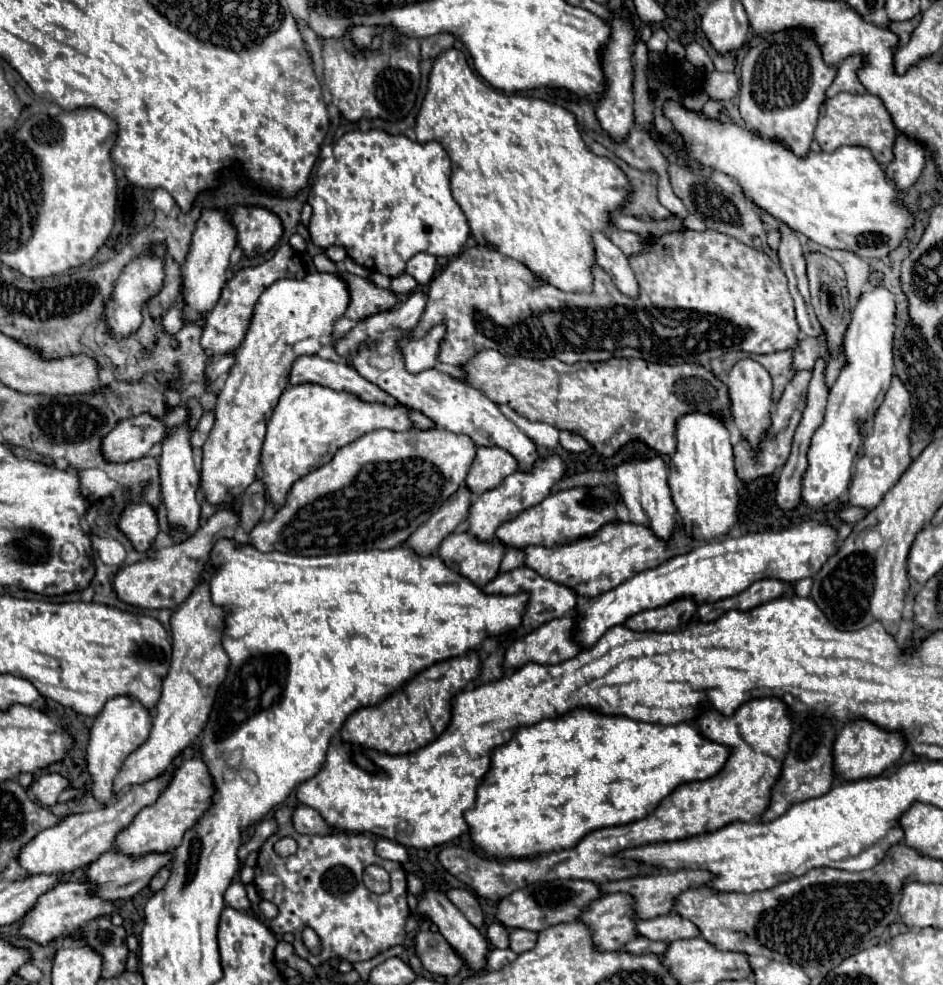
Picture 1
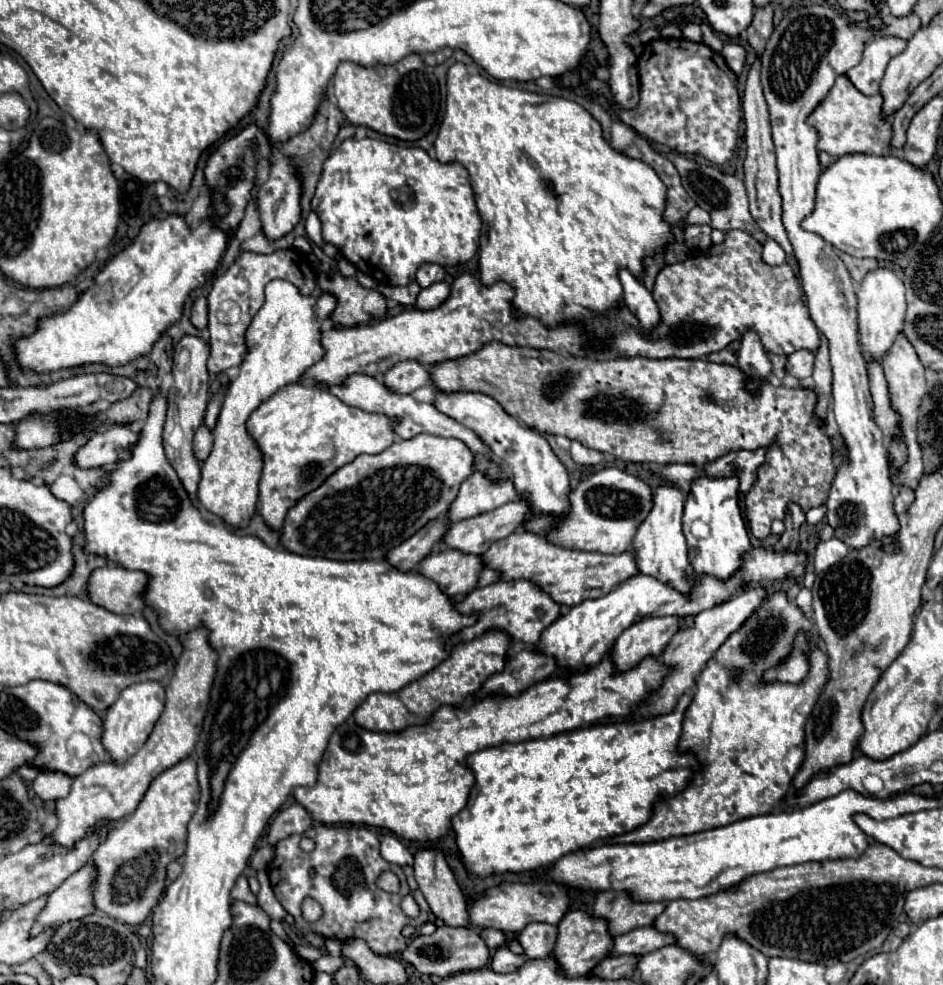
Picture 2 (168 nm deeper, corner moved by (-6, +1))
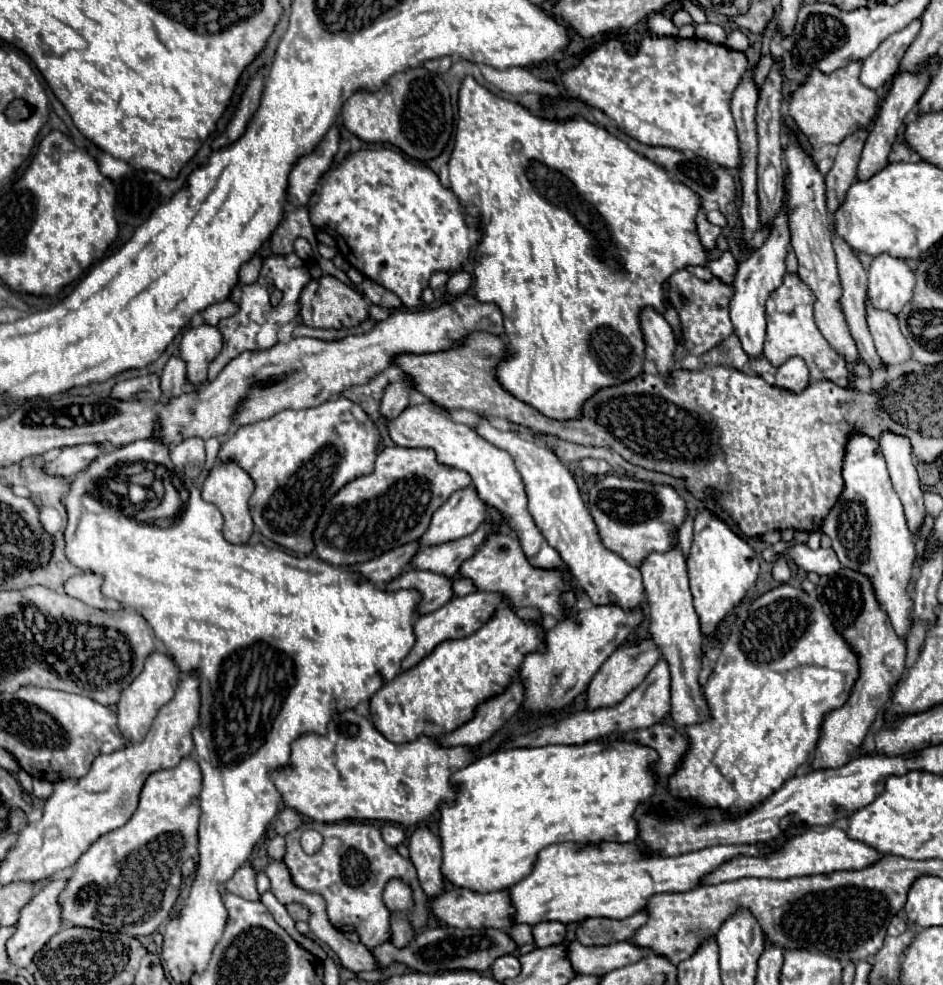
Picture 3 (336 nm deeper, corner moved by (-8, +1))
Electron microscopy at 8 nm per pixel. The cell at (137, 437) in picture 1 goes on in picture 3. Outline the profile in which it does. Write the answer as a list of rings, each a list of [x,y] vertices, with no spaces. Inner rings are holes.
[[[99,443],[91,445],[75,445],[75,447],[65,447],[57,457],[47,459],[45,471],[49,475],[61,475],[61,477],[73,477],[79,471],[85,471],[91,461],[95,461],[105,449]]]

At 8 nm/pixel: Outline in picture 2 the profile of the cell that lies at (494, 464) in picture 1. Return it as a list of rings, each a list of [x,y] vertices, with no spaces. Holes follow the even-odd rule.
[[[475,471],[461,483],[459,495],[447,511],[447,521],[457,523],[463,519],[471,519],[481,513],[493,511],[513,499],[517,499],[517,491],[511,481],[491,483],[483,473]]]

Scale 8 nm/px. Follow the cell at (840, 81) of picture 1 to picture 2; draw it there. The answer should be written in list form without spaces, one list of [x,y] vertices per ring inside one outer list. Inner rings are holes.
[[[893,35],[875,37],[873,41],[867,43],[861,63],[849,69],[847,77],[861,93],[865,95],[879,93],[879,83],[883,79],[889,59],[899,55],[905,47],[907,47],[907,41],[901,37],[893,37]]]

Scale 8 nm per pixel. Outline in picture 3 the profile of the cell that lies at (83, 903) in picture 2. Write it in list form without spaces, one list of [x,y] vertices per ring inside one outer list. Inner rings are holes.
[[[55,877],[49,883],[43,883],[39,887],[39,891],[35,893],[35,897],[31,899],[31,903],[27,903],[27,907],[23,907],[21,917],[17,921],[17,931],[15,935],[7,941],[7,953],[13,965],[17,967],[27,967],[33,959],[33,955],[63,927],[63,917],[61,917],[61,903],[59,903],[59,895],[63,893],[67,885],[67,879],[63,877]]]

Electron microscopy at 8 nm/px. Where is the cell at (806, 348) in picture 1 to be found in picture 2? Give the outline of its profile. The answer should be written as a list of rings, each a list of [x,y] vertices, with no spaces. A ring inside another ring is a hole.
[[[795,351],[787,357],[787,365],[785,365],[785,371],[797,379],[805,379],[813,373],[813,361],[815,361],[815,355],[811,351]]]

